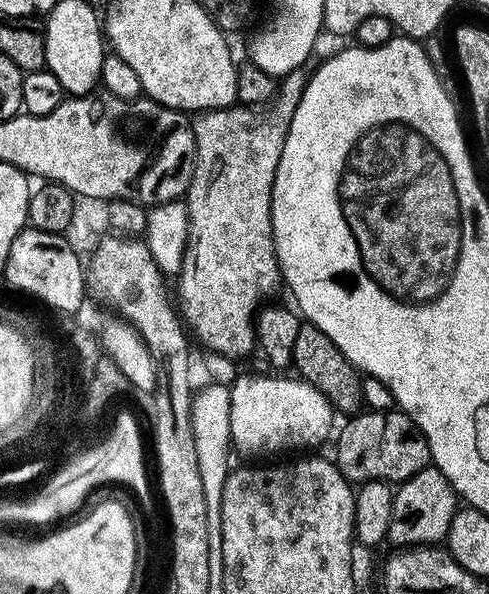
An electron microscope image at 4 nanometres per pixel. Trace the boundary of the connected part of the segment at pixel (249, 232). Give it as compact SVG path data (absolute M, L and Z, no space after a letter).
M305 69L290 71L288 75L284 76L283 82L278 86L276 98L260 109L254 109L244 105L234 105L228 109L219 111L200 112L200 114L192 120L193 132L195 133L195 145L197 146L197 162L193 165L191 185L183 199L186 209L189 211L189 244L185 250L180 276L176 280L176 283L178 282L177 295L181 298L179 311L183 316L184 322L187 324L188 330L192 332L195 339L195 334L197 334L198 341L201 342L203 346L209 347L205 349L208 349L212 354L223 355L225 358L234 361L240 360L240 355L251 354L253 347L255 351L255 344L259 339L255 326L255 316L262 306L263 300L261 300L261 298L263 298L276 283L279 283L277 250L273 244L273 218L271 217L271 209L273 208L273 182L275 181L275 173L279 169L279 157L283 157L283 145L285 144L287 133L289 132L289 126L295 117L295 109L303 97L305 87L309 84L309 77L310 72L308 70L305 71Z

